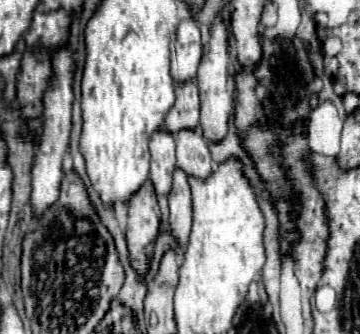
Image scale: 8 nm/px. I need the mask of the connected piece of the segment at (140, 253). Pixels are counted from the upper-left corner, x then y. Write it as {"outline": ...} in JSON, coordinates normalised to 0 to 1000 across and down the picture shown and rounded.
{"outline":[[[419,536],[386,560],[386,572],[358,596],[358,650],[353,650],[353,740],[364,757],[364,787],[397,823],[408,811],[425,740],[425,722],[442,698],[447,632],[431,590],[431,560]]]}

